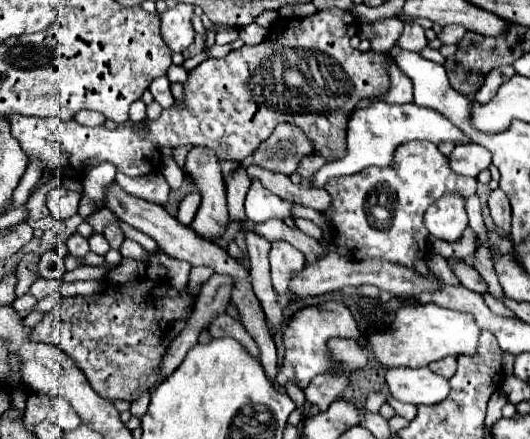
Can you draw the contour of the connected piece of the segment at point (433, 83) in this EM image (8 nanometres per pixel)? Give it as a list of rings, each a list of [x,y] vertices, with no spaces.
[[[391,49],[391,57],[397,63],[397,67],[411,79],[411,83],[415,87],[415,103],[417,105],[437,109],[439,113],[445,113],[445,117],[449,117],[451,121],[457,121],[457,125],[465,125],[465,129],[469,129],[469,123],[467,123],[469,121],[469,99],[451,87],[443,65],[437,65],[433,61],[423,59],[419,53],[403,51],[403,49]]]

